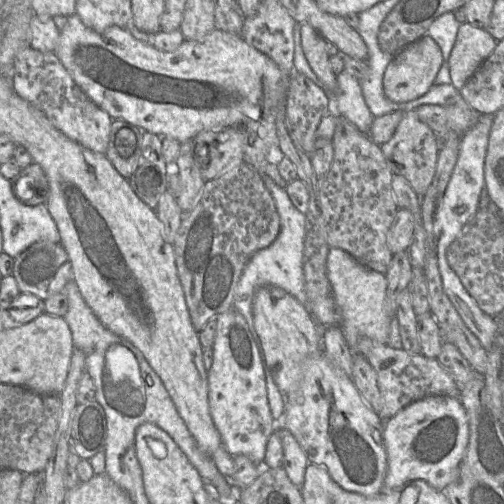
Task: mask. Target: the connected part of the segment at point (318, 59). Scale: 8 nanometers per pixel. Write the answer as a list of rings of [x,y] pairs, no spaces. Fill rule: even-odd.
[[[300,24],[300,32],[302,50],[311,69],[327,91],[335,91],[337,81],[331,69],[327,41],[309,24]]]

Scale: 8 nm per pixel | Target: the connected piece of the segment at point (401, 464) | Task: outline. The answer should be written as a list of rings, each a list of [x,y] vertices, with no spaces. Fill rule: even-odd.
[[[432,395],[414,401],[384,422],[383,442],[387,454],[387,471],[383,490],[399,488],[413,480],[424,480],[441,491],[460,474],[460,463],[469,442],[466,410],[457,396]]]

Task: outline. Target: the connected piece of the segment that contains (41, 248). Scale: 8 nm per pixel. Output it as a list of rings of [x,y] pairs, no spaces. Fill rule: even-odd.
[[[38,241],[14,258],[11,276],[14,277],[22,294],[33,294],[45,301],[60,293],[73,279],[71,262],[61,243]]]

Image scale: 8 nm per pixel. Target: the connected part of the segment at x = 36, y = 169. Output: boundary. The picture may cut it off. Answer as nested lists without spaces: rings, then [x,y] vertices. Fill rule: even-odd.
[[[32,163],[10,180],[15,197],[23,204],[36,206],[46,204],[49,198],[49,183],[37,163]]]

